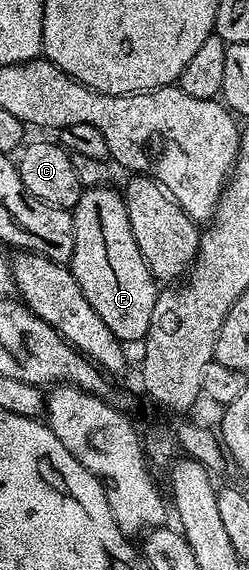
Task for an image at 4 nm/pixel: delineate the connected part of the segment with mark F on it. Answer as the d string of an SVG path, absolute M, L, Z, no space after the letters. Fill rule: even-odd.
M108 185L89 187L80 192L78 205L72 211L74 253L70 270L86 301L90 301L94 313L106 321L110 333L131 345L135 339L136 342L143 340L150 327L158 283L138 249L138 241L134 241L123 194L110 188Z

